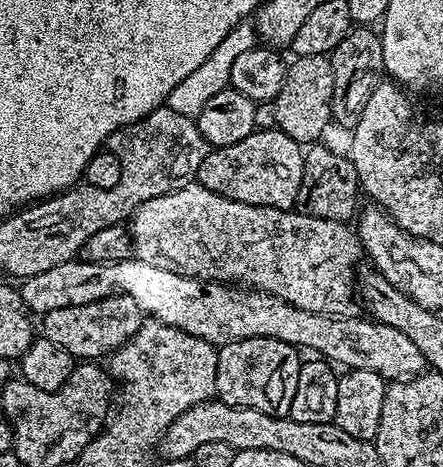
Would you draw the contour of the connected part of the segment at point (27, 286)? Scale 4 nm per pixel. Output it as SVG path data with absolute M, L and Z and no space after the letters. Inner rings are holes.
M135 256L121 262L106 264L90 264L79 260L58 264L46 272L38 272L38 276L23 279L18 289L29 311L36 316L54 312L54 308L74 308L78 304L94 304L94 300L109 298L111 294L125 294L130 296L130 300L134 300L134 304L138 304L138 308L144 311L149 319L170 324L182 332L190 332L190 336L198 336L198 340L206 340L217 348L247 338L273 338L303 348L305 351L317 350L320 353L317 355L321 359L331 360L333 363L341 362L341 367L349 370L378 372L378 376L392 382L403 382L405 378L414 378L418 374L425 373L426 370L422 352L418 352L418 347L403 332L398 332L398 328L382 324L371 317L331 318L330 315L315 315L314 312L303 311L302 308L294 307L286 300L259 289L249 292L232 284L178 276L178 272L166 272L166 268L154 268L154 264L146 264Z

